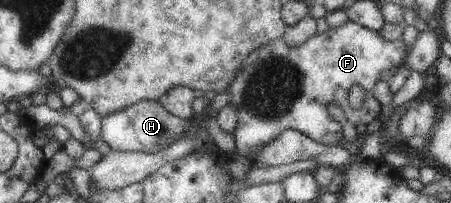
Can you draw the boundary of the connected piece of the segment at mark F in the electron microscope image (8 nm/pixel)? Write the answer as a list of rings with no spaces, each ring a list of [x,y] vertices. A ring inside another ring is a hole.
[[[352,21],[322,34],[316,33],[298,46],[290,46],[279,38],[257,48],[242,62],[232,84],[225,90],[229,104],[238,112],[233,132],[236,152],[249,157],[274,142],[288,128],[324,146],[343,143],[342,127],[346,122],[356,128],[378,118],[382,105],[374,97],[372,88],[383,72],[396,70],[406,60],[407,51],[408,46],[402,39],[388,42],[380,32]],[[354,84],[366,90],[360,108],[352,108],[348,102]]]

